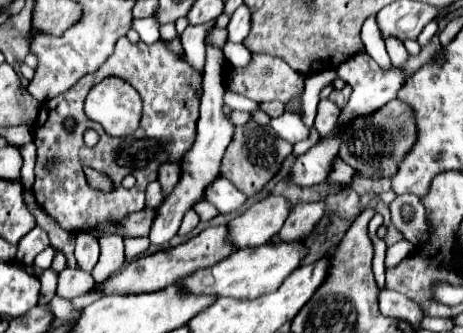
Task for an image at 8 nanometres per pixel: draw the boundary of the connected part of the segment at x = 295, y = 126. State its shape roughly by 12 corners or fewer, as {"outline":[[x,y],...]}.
{"outline":[[282,113],[270,127],[294,144],[308,139],[309,129],[294,113]]}

